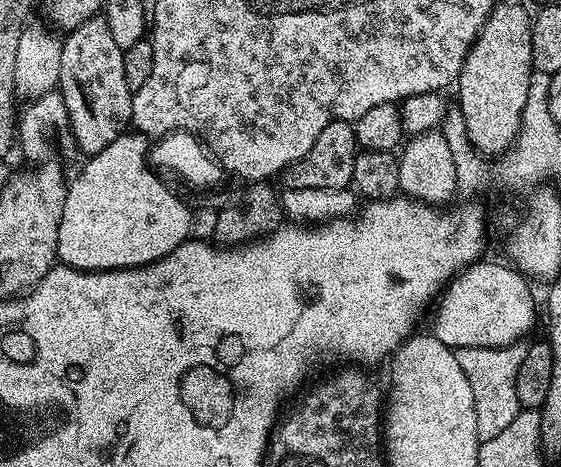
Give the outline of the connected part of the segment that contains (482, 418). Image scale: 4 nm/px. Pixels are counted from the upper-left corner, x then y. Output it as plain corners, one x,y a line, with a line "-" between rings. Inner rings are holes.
520,341
503,348
460,347
456,350
457,365
461,366
473,391
474,413
477,416
477,435
480,442
497,437
519,414
516,377
518,366
525,357
528,344

